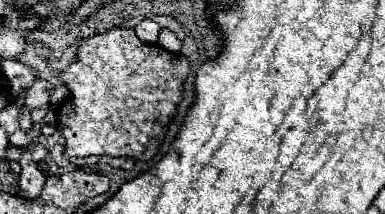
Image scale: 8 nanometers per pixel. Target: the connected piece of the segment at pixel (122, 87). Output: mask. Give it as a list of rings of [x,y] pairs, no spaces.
[[[114,27],[102,35],[86,39],[78,51],[78,61],[62,73],[62,81],[70,89],[70,99],[66,99],[58,109],[58,131],[66,137],[64,156],[71,159],[89,155],[128,155],[142,161],[152,159],[158,153],[164,141],[164,133],[178,111],[184,95],[182,85],[188,73],[188,57],[182,53],[174,55],[160,45],[142,43],[134,29]]]

